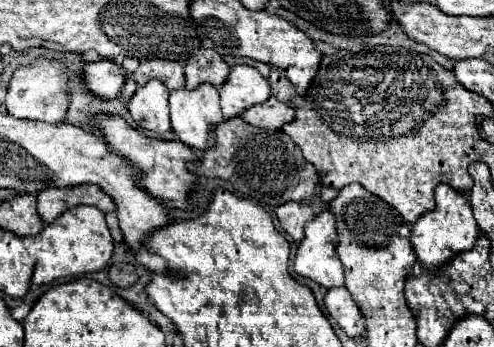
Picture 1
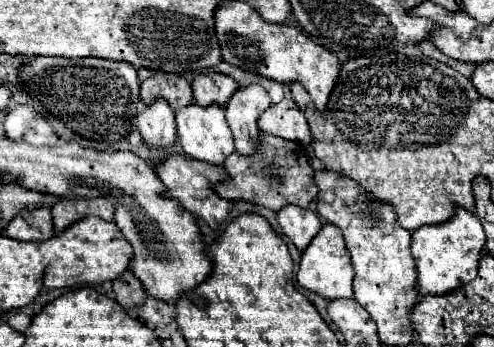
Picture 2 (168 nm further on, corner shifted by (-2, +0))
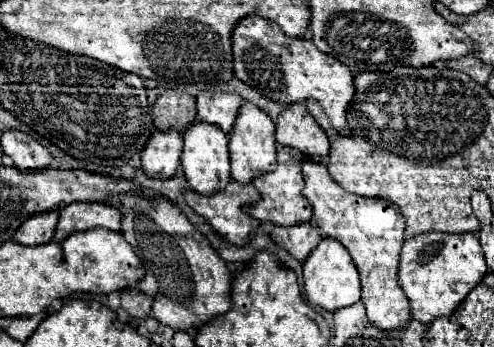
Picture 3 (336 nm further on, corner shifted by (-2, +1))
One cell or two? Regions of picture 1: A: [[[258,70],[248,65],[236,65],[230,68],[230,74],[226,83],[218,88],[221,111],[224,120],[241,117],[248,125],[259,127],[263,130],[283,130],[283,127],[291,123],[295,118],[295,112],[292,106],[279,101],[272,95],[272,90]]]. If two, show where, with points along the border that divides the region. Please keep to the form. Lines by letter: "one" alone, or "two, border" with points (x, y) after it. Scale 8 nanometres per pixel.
A: two, border (271, 94), (266, 100), (246, 108), (240, 116)

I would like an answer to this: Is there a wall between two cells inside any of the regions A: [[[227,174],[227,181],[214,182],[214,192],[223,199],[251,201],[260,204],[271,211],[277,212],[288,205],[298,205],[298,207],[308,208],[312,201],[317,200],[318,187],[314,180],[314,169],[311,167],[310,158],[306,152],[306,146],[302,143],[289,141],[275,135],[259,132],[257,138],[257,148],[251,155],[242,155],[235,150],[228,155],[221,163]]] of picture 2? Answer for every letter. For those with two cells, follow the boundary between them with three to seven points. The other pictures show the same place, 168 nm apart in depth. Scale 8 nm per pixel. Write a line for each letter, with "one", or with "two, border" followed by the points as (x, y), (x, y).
A: one

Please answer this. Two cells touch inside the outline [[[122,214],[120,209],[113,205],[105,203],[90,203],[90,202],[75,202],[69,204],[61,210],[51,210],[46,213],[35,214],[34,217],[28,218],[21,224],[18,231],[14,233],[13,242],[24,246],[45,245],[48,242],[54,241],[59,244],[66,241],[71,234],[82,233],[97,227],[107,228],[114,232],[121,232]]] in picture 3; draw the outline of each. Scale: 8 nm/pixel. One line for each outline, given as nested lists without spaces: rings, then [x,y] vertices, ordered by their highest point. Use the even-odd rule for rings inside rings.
[[[75,202],[59,210],[59,220],[53,241],[66,241],[71,234],[82,233],[97,227],[121,232],[122,214],[120,209],[105,203]]]
[[[57,210],[35,214],[21,224],[18,231],[14,233],[13,242],[24,246],[48,244],[53,241],[58,220],[59,211]]]

